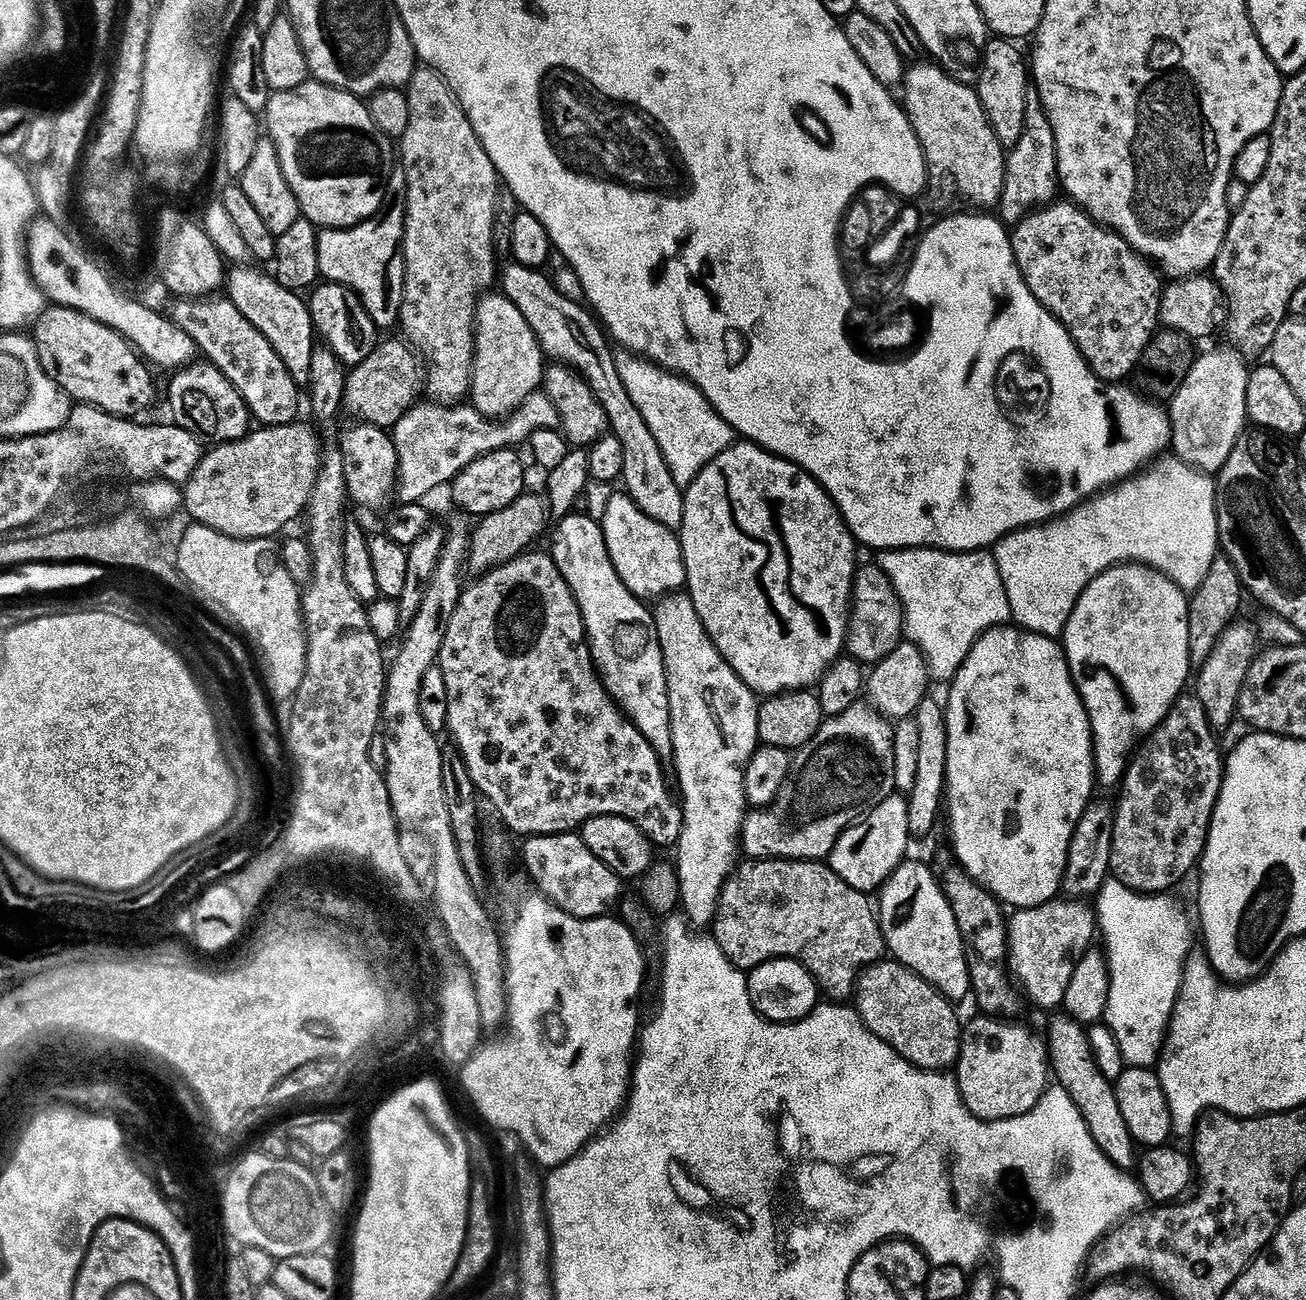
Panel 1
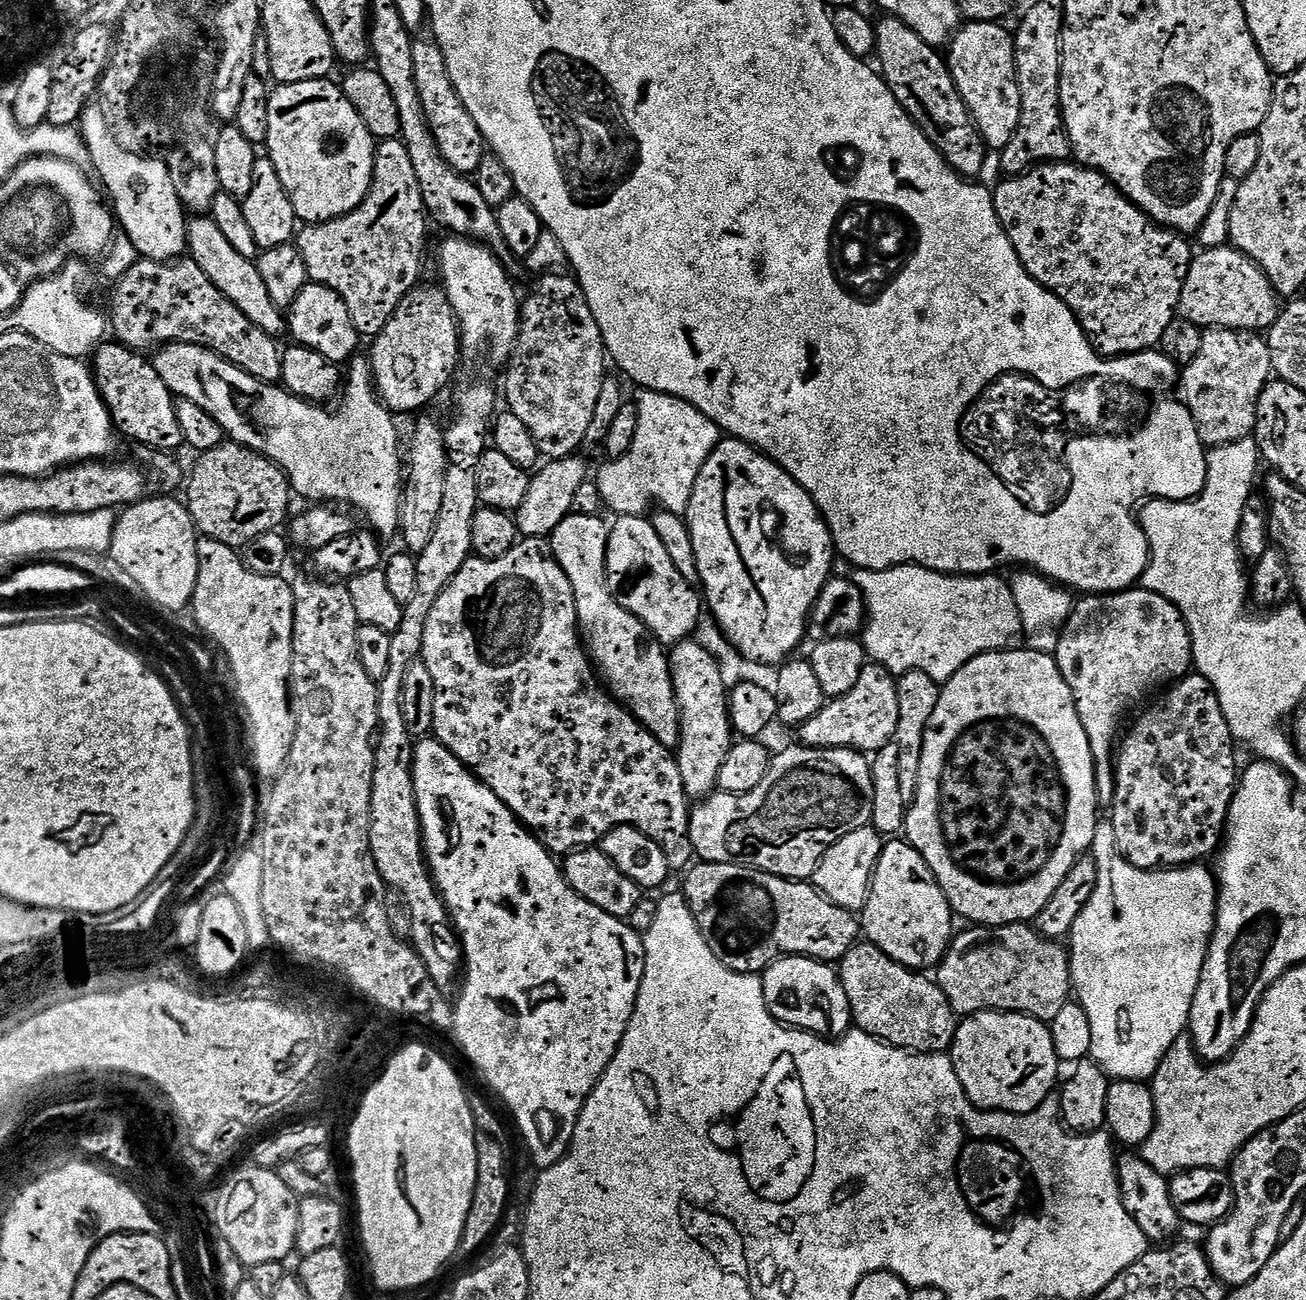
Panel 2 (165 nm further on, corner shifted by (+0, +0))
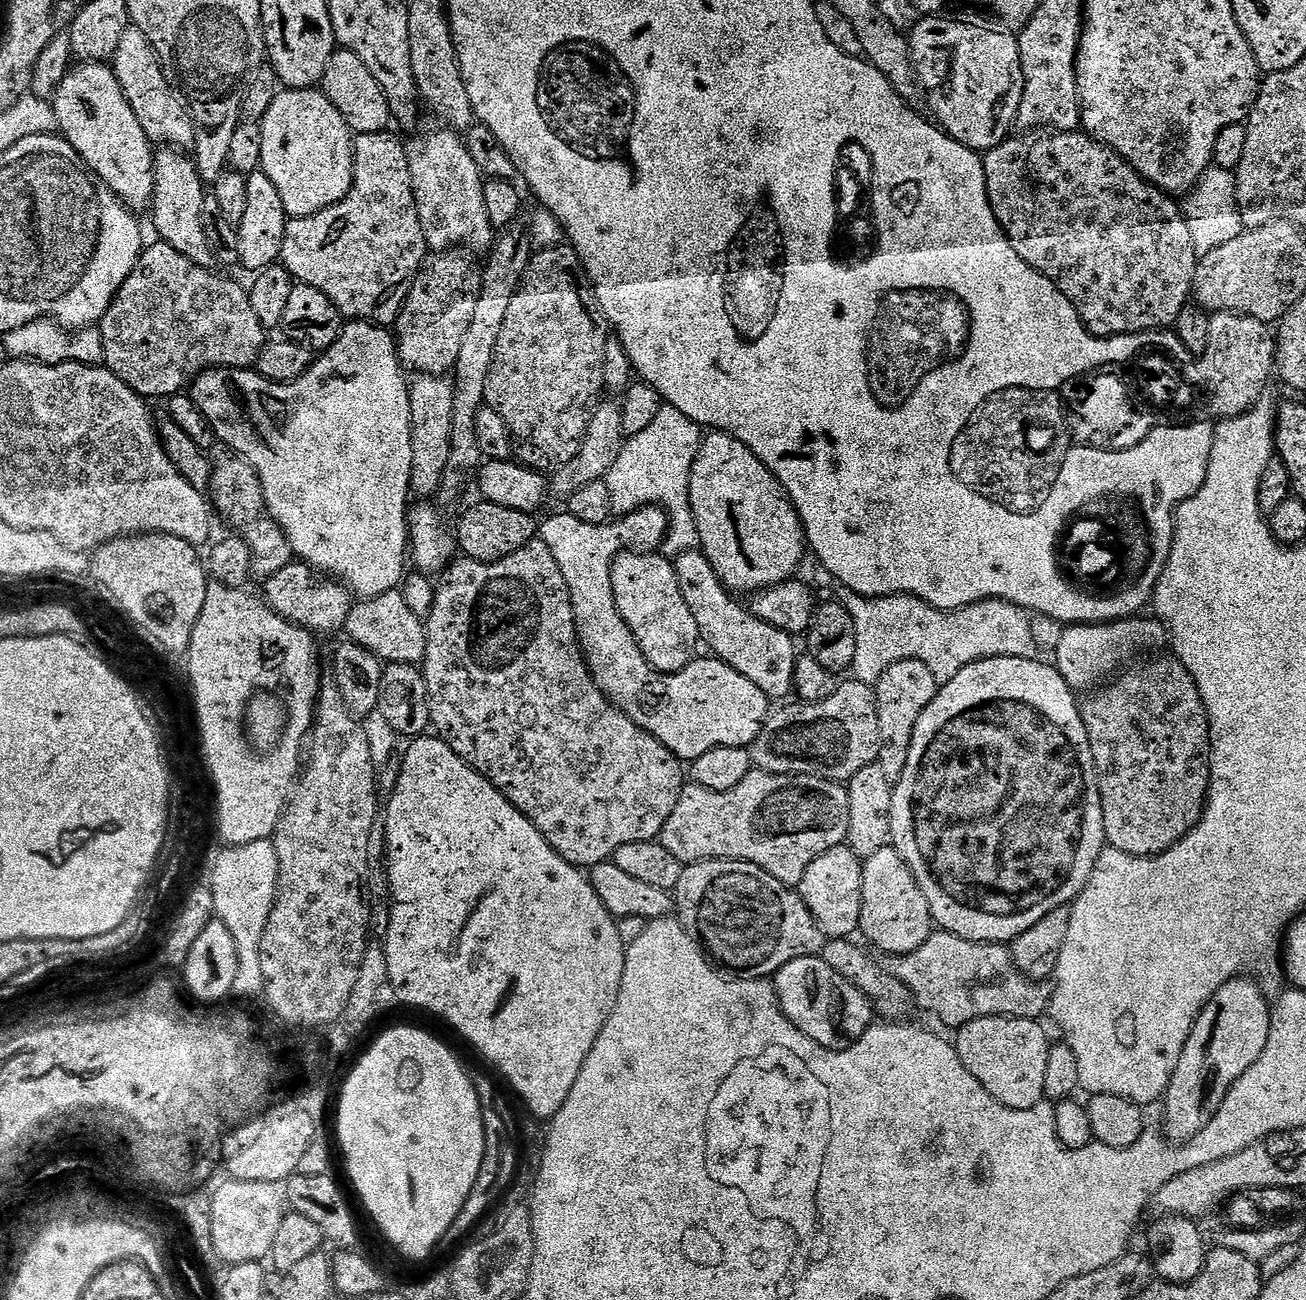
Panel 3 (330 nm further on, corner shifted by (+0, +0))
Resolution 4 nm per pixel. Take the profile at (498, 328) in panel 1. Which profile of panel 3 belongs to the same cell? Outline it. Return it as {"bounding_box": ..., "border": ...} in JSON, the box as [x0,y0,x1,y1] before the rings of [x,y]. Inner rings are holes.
{"bounding_box":[406,126,494,254],"border":[[[447,126],[436,127],[440,128],[422,133],[406,148],[424,240],[432,252],[471,250],[476,254],[487,253],[494,243],[494,229],[486,214],[485,177],[481,176],[478,166],[474,166],[463,135]]]}

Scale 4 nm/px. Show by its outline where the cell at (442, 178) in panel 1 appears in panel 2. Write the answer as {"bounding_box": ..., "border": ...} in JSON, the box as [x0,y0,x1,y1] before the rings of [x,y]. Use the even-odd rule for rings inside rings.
{"bounding_box":[412,38,486,173],"border":[[[431,38],[413,39],[412,49],[414,50],[414,82],[418,82],[418,94],[422,98],[422,106],[426,110],[430,130],[438,142],[438,150],[442,150],[442,158],[446,158],[446,162],[450,162],[450,166],[455,172],[475,173],[486,155],[484,135],[478,130],[470,110],[466,110],[466,106],[450,78],[450,70],[446,66],[446,58],[442,54],[442,50]]]}

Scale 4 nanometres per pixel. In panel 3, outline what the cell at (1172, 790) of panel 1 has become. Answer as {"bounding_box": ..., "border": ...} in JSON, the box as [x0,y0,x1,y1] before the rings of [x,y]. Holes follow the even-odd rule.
{"bounding_box":[1080,658,1212,858],"border":[[[1175,658],[1156,660],[1153,664],[1146,665],[1145,668],[1131,668],[1121,671],[1111,682],[1105,683],[1103,686],[1097,687],[1091,694],[1085,695],[1088,697],[1080,704],[1080,717],[1086,726],[1086,734],[1090,742],[1096,777],[1098,777],[1098,786],[1100,787],[1104,839],[1119,852],[1147,858],[1168,852],[1196,827],[1199,820],[1204,818],[1204,806],[1208,803],[1208,784],[1212,781],[1212,727],[1208,725],[1208,711],[1204,705],[1202,694],[1194,682],[1190,670],[1181,660]]]}

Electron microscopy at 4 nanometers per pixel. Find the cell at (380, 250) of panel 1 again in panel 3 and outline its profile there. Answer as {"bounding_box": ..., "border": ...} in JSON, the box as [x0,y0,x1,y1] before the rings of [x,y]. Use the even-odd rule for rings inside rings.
{"bounding_box":[279,130,429,326],"border":[[[385,130],[374,134],[359,134],[355,137],[352,150],[352,185],[346,194],[346,198],[342,198],[342,202],[338,202],[313,216],[298,216],[289,219],[279,259],[279,263],[284,265],[293,281],[309,284],[318,290],[322,290],[322,294],[326,294],[326,298],[330,298],[330,302],[334,302],[334,306],[340,311],[341,317],[352,322],[367,322],[381,326],[395,325],[396,319],[400,316],[400,307],[404,304],[409,290],[412,289],[412,282],[416,279],[417,272],[424,267],[426,253],[429,251],[428,243],[425,242],[422,234],[422,222],[418,218],[418,210],[414,202],[414,190],[412,189],[412,179],[408,169],[406,144],[405,141],[400,141],[398,137],[391,136],[390,133],[391,131]]]}

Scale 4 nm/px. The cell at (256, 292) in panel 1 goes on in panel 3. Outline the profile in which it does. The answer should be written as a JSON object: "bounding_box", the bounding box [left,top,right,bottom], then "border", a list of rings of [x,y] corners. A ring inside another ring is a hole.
{"bounding_box":[150,146,214,268],"border":[[[172,146],[161,147],[155,153],[154,159],[156,161],[156,169],[154,170],[154,182],[156,185],[150,201],[150,213],[152,212],[152,224],[156,227],[157,234],[160,235],[157,237],[163,243],[174,246],[174,250],[178,250],[178,254],[190,258],[190,262],[194,262],[203,268],[212,268],[214,261],[210,250],[210,242],[206,242],[206,230],[202,230],[202,218],[200,217],[200,211],[204,205],[206,195],[206,185],[200,179],[195,159]]]}

